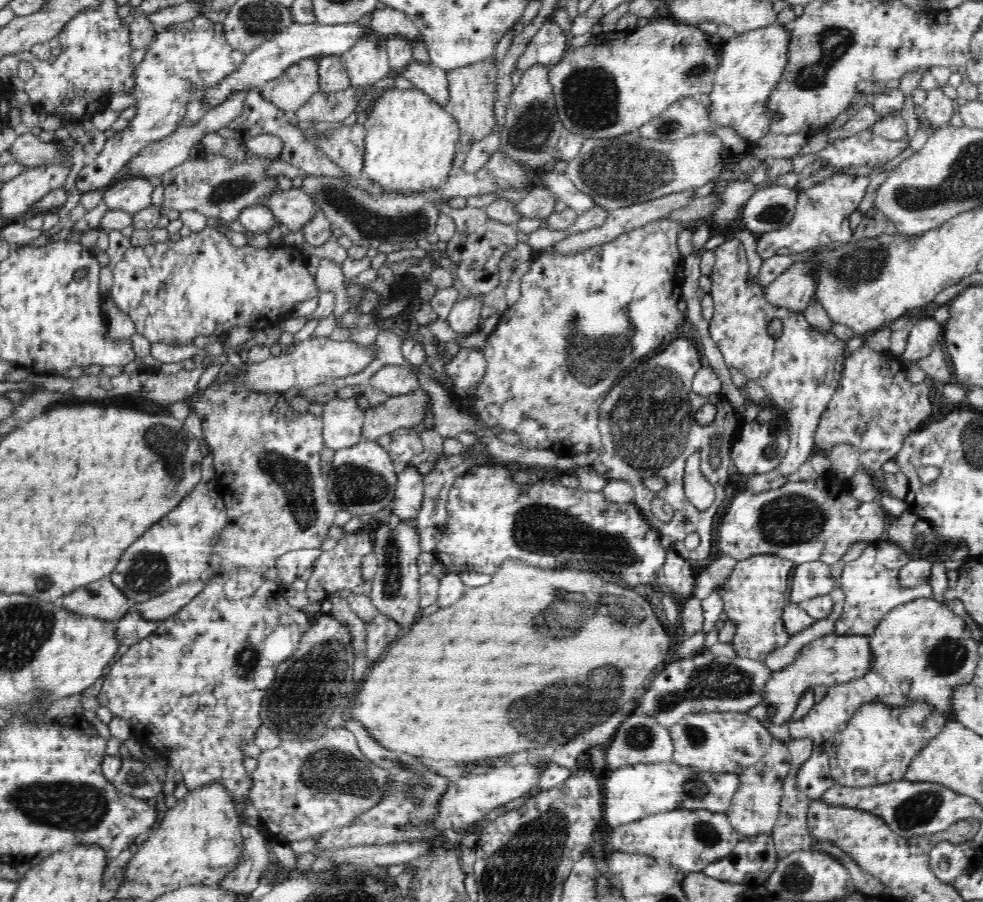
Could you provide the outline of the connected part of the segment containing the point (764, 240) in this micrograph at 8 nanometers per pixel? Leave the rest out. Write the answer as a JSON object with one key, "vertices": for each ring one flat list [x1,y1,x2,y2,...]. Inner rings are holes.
{"vertices":[[839,173,810,188,795,186,797,203,794,218,778,230,757,235,758,256,764,261,776,255,780,248,788,248,793,253,802,253,812,252,822,246,832,246,836,243,846,244,853,235,848,216,856,212,858,204,862,202,868,190,868,184,870,184,870,177]]}

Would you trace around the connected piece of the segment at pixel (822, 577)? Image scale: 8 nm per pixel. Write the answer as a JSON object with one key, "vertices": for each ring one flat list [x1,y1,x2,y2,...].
{"vertices":[[818,560,797,564,792,574,790,602,800,605,815,596,828,594,835,583,829,564]]}

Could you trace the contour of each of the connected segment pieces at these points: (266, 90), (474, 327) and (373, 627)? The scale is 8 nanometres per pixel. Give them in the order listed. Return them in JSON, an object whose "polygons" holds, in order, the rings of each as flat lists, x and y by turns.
{"polygons":[[[316,58,300,60,289,66,278,78,266,82,259,90,262,97,274,104,280,111,288,114,295,113,301,106,309,102,314,93,320,91,318,69]],[[473,294,456,301,448,315,448,323,456,334,472,334,477,332,481,326,480,310,482,301,478,299,479,294]],[[380,612,366,625,366,655,369,662,374,664,386,652,388,644,396,640,396,634,400,632,400,625,388,615]]]}

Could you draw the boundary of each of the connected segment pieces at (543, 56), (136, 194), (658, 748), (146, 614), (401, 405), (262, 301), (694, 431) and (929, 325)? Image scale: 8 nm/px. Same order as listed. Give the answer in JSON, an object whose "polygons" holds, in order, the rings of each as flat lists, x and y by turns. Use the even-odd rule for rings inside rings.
{"polygons":[[[552,19,544,24,524,52,517,58,518,72,528,70,534,64,555,65,562,60,562,56,570,50,562,28]],[[127,176,101,191,101,199,107,210,125,210,133,215,151,205,153,189,146,177]],[[634,712,624,720,624,723,617,728,612,737,605,759,608,768,617,769,638,763,669,763,673,760,674,743,672,743,672,737,668,732,669,729,658,725,654,718,647,716,647,714]],[[192,580,163,592,150,600,141,603,132,603,135,609,146,620,168,620,185,604,188,604,203,588,207,581]],[[416,389,366,409,363,440,376,441,381,436,387,434,392,436,392,433,402,428,413,428,420,424,429,401,429,396,423,389]],[[207,226,199,233,193,232,178,242,160,242,148,246,130,247,124,258,114,265,113,285,107,297,130,317,135,332,148,338,151,343,164,343,170,346,192,344,196,336,226,334,234,326,251,326,266,318,277,324,280,314,292,310,294,304,316,298,315,275,308,271,308,256,300,246,270,246,267,250,258,250,249,244,235,248,226,237,225,230,218,226]],[[677,337,663,351,656,352,650,358,633,365,634,370,630,370,626,378,622,378,618,384,611,387,599,408,599,432,604,456,622,460,628,466,600,468,598,461,592,465,593,470,607,480,626,480,632,484,635,493,633,504,647,522,659,532,672,550,692,563,698,562,702,567,711,563,714,516,728,496,726,484,733,470,730,468,732,465,730,450,740,438,742,424,746,422,746,418,738,419,734,416,730,403,720,394,698,395,692,391,692,378,704,363,706,362,703,355,698,353,692,341],[708,403,716,406,717,413,709,425,702,426,698,424,694,414,698,412,700,406],[713,437,722,439,720,448,722,466,718,470,714,470,710,463],[694,452,701,452,699,468,704,478,714,487,716,494,716,500,706,510,698,510,687,500,683,485,686,462],[655,476,666,480,666,487,657,494,642,486,642,479],[655,498,666,500,674,510,670,521,660,521,653,515,651,504],[690,532,696,532,700,536,699,545,691,551,684,545,684,538]],[[918,320,909,328,909,335,905,351,901,360,905,364,914,364,921,358,926,358,935,344,935,337,939,332,939,324,932,320]]]}

